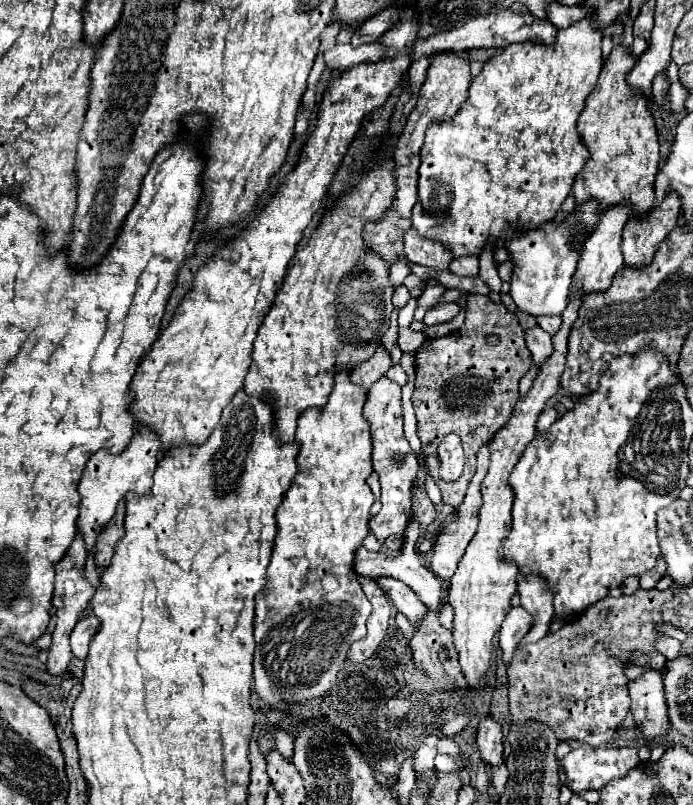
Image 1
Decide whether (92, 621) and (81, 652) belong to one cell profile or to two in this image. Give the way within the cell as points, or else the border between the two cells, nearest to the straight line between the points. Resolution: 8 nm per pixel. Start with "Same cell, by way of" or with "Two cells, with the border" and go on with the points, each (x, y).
Same cell, by way of (78, 631), (78, 649)

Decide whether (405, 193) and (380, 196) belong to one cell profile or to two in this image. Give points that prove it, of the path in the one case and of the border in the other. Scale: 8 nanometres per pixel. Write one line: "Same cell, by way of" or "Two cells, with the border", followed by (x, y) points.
Two cells, with the border (373, 250), (365, 241), (365, 225), (368, 222), (378, 222), (378, 220), (381, 220), (394, 201), (394, 194), (396, 194), (395, 162), (391, 156)

